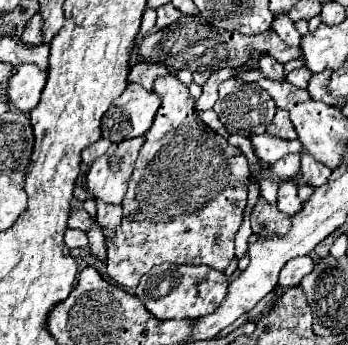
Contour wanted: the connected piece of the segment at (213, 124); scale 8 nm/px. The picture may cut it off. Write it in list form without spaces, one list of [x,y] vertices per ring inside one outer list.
[[[200,111],[200,113],[198,113],[198,117],[200,117],[200,119],[202,119],[210,129],[214,129],[216,133],[220,133],[220,135],[228,137],[226,127],[222,127],[222,123],[220,123],[220,119],[214,115],[214,111]]]

